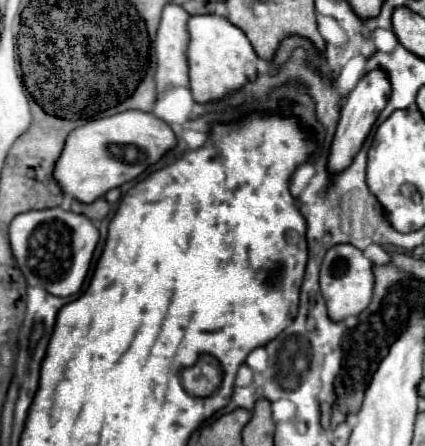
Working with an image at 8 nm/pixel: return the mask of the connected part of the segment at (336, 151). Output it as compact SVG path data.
M382 68L370 70L368 74L364 74L360 78L360 82L348 94L346 104L342 106L338 130L336 130L336 136L334 136L334 142L332 142L332 148L330 148L330 158L328 158L328 170L330 172L340 172L346 166L350 166L354 154L360 150L362 142L370 134L378 114L384 110L384 106L388 102L388 96L390 96L390 80L388 80L388 74Z

